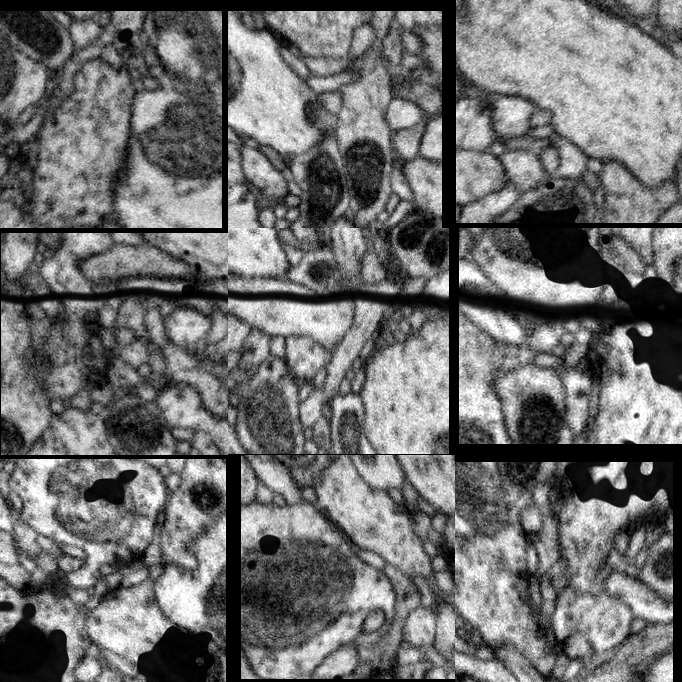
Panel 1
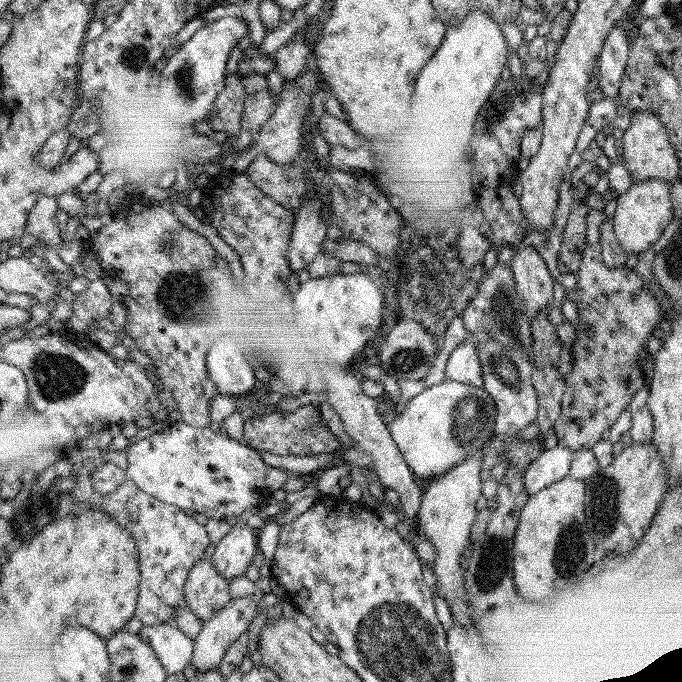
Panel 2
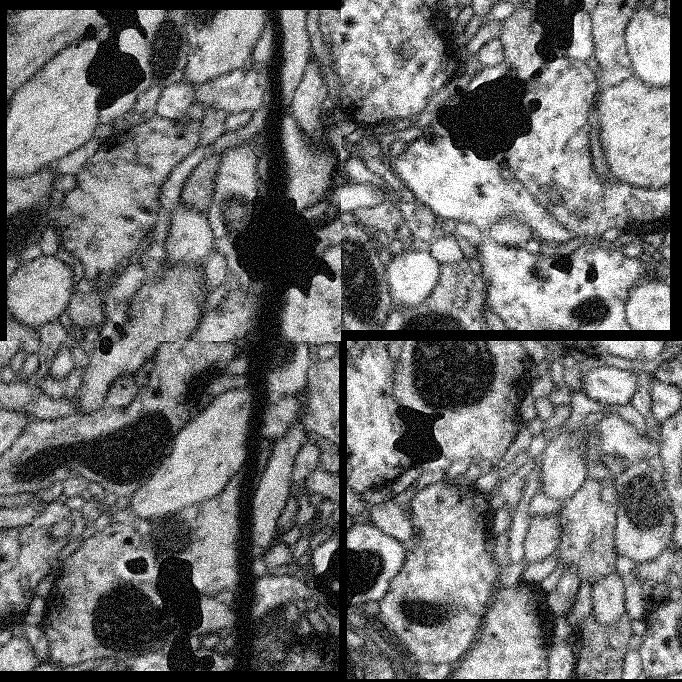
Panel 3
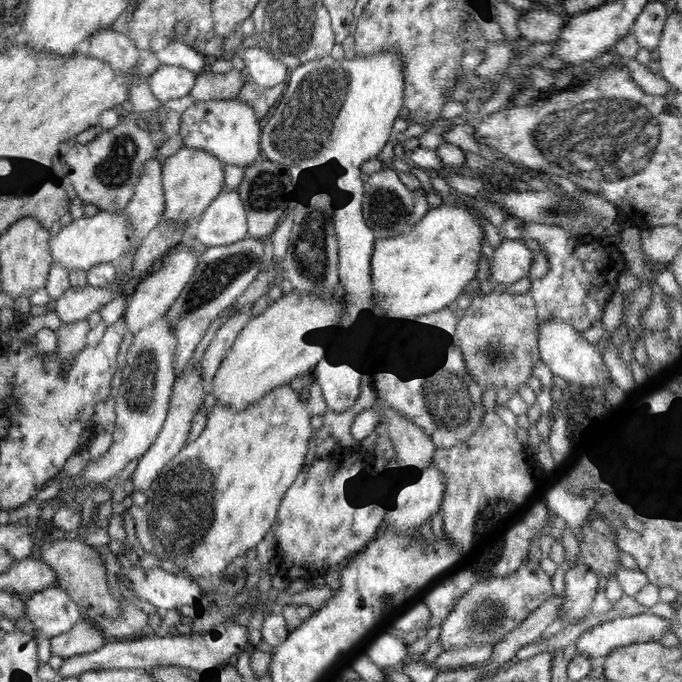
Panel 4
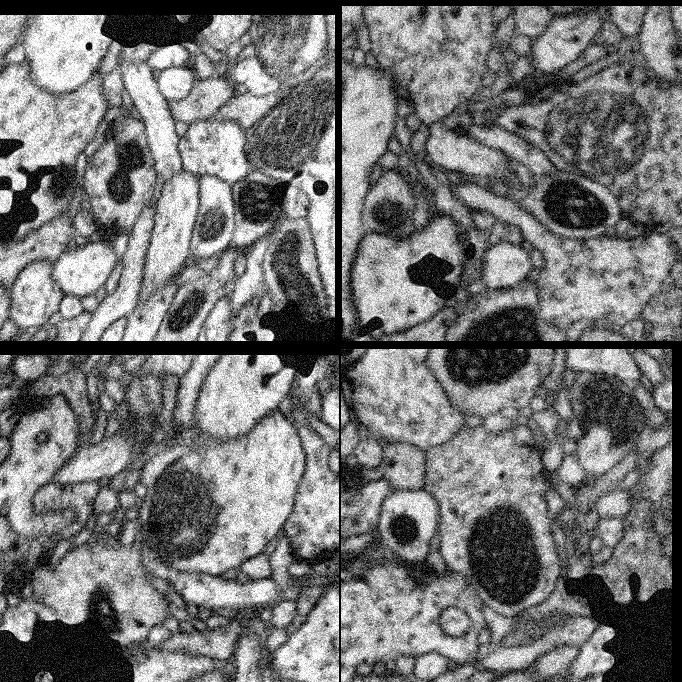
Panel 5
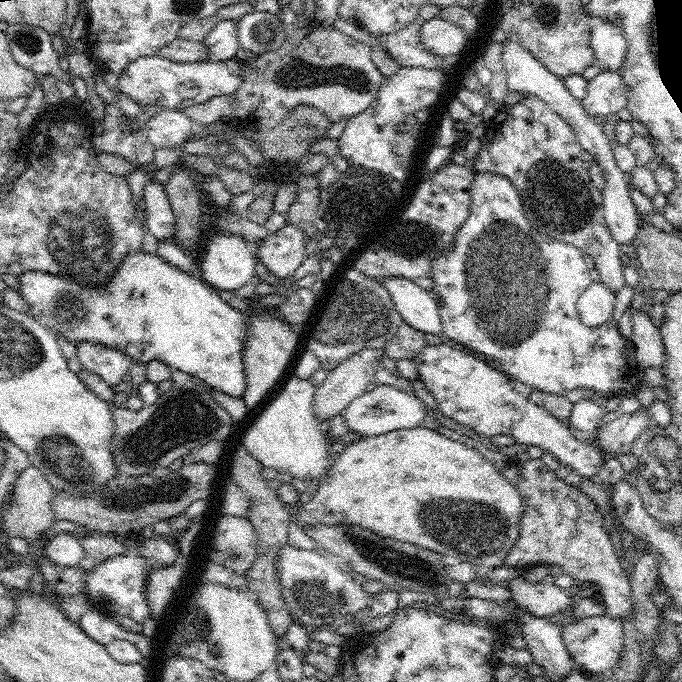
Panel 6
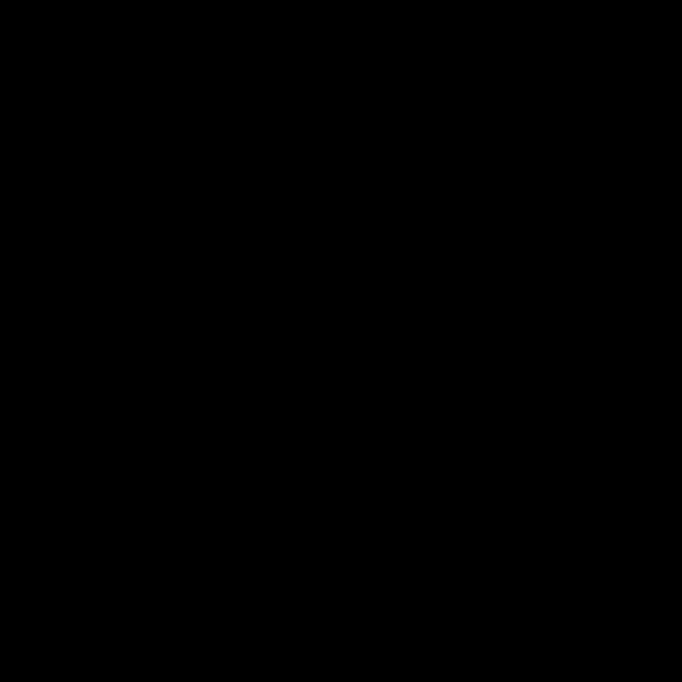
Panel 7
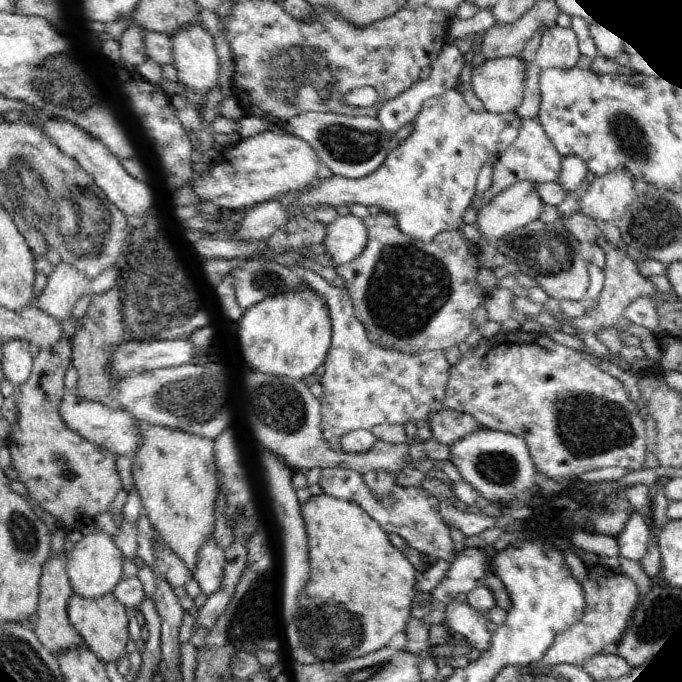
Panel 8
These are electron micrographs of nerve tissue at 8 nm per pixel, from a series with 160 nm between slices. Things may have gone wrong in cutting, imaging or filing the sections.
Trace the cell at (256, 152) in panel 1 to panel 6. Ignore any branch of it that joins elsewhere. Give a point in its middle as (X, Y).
(108, 362)

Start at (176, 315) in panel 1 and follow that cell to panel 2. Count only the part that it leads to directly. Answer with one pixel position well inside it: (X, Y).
(4, 318)

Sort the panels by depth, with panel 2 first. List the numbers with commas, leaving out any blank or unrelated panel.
2, 3, 8, 5, 4, 6, 1

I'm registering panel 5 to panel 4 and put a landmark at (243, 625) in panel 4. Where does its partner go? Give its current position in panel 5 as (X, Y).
(251, 611)

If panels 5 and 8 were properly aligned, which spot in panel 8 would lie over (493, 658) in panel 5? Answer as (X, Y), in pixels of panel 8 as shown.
(658, 485)

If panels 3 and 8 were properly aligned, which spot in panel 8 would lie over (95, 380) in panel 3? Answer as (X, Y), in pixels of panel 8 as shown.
(195, 597)

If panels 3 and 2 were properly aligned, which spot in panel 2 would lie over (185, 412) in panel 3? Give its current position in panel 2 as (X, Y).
(476, 159)

